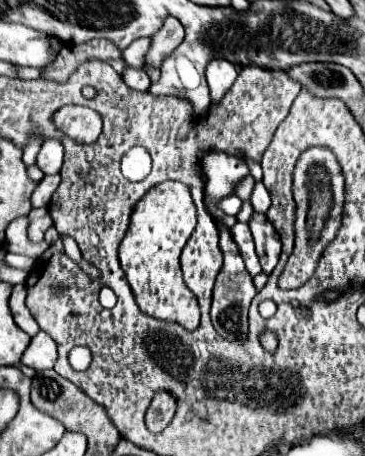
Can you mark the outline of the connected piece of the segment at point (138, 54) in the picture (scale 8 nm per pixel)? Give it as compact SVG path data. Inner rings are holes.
M144 37L144 39L134 41L128 49L124 49L124 51L122 51L124 63L126 63L128 67L134 67L134 69L142 67L142 65L144 65L144 55L146 55L146 51L148 51L148 43L150 43L150 39Z

